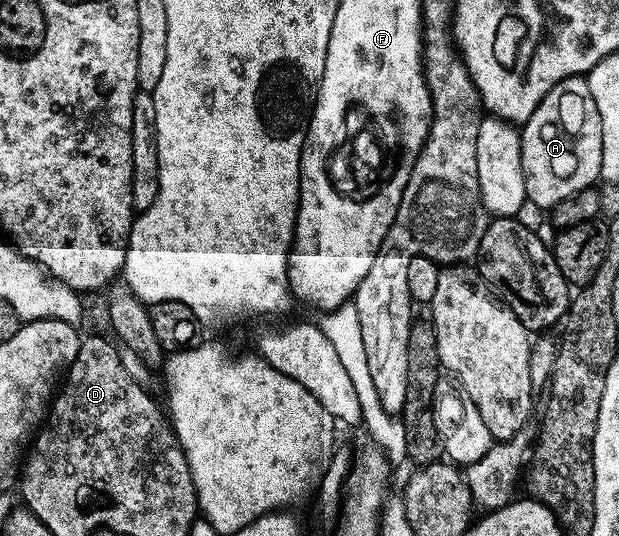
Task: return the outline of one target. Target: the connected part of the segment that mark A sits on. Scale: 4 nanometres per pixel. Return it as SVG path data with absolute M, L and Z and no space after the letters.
M571 76L558 82L558 86L542 98L534 114L522 125L520 153L525 197L545 210L593 187L600 180L602 118L584 76Z

